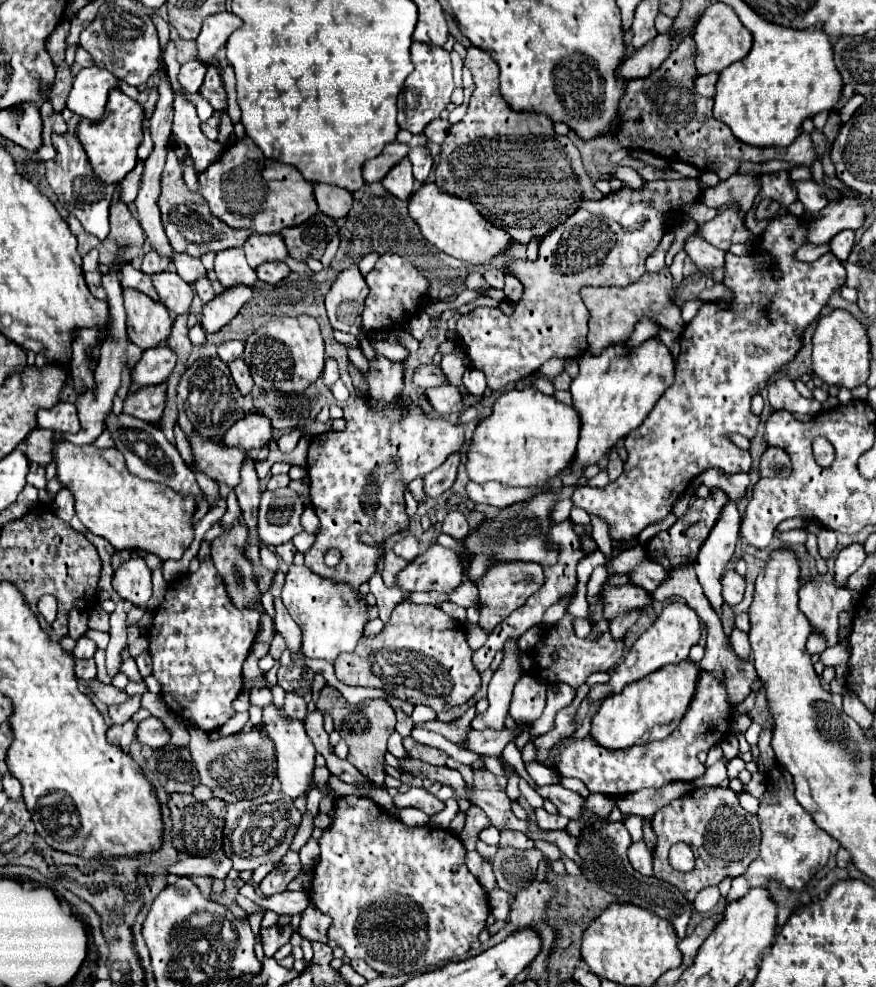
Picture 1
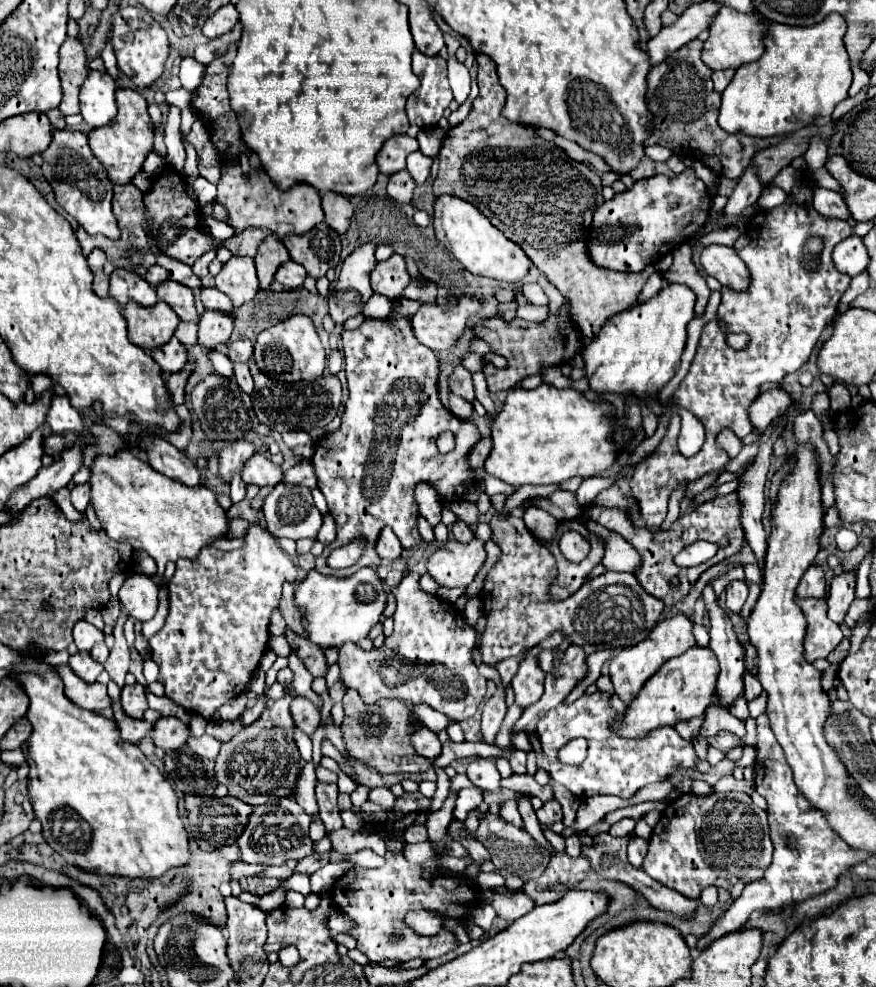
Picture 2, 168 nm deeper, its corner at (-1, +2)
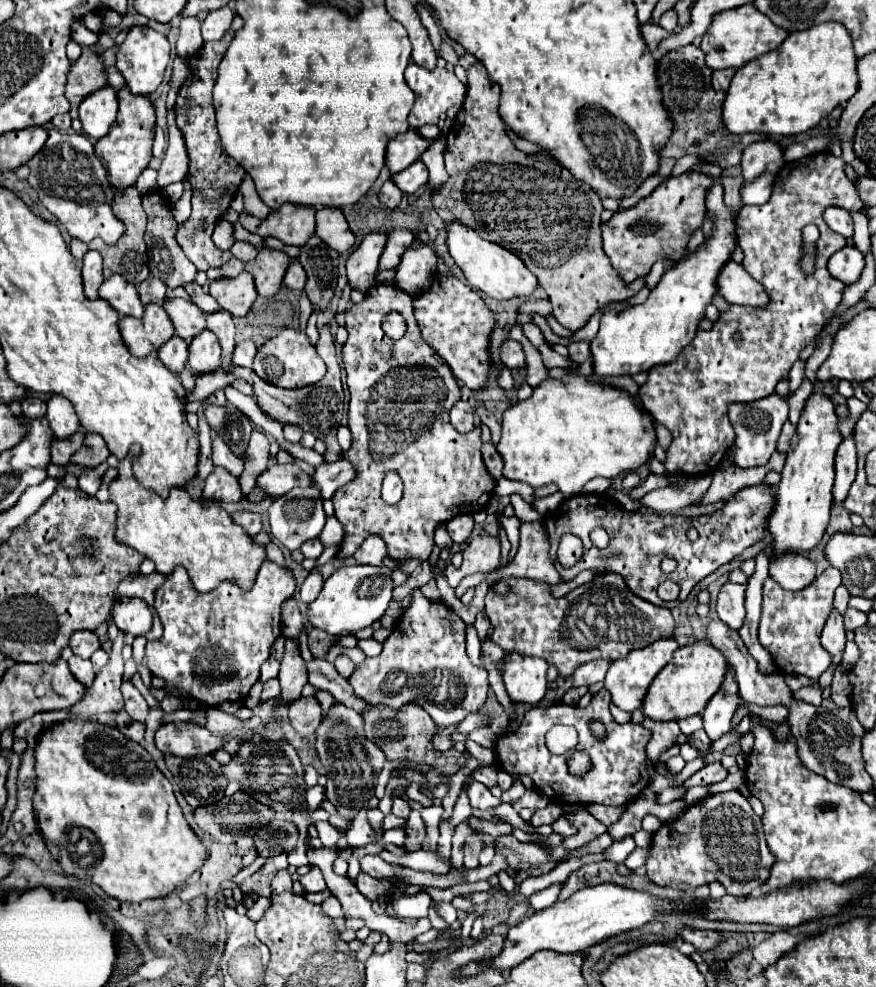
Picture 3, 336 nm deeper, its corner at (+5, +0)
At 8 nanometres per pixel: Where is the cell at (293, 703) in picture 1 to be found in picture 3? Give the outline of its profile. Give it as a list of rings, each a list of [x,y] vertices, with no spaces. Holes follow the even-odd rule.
[[[309,696],[309,698],[297,698],[295,702],[291,702],[289,706],[289,718],[291,718],[291,724],[293,728],[303,734],[303,736],[309,736],[317,730],[317,726],[321,724],[321,718],[323,718],[323,712],[321,712],[321,706],[319,702]]]

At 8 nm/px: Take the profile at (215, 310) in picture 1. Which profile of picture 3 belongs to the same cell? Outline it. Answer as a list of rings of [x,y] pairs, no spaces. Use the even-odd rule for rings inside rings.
[[[203,330],[189,344],[189,366],[193,372],[215,372],[219,368],[221,348],[211,330]]]

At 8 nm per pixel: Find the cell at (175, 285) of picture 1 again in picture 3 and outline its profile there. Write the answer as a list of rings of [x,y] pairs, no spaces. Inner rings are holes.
[[[175,298],[175,300],[165,300],[163,308],[167,310],[167,314],[175,326],[175,332],[183,340],[191,342],[197,334],[201,334],[205,330],[205,314],[199,312],[199,308],[193,302]]]

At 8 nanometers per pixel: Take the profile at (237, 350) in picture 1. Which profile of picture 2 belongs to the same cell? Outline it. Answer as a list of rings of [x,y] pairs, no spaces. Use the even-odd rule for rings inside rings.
[[[235,340],[227,344],[227,358],[231,362],[247,362],[251,356],[253,356],[251,340]]]

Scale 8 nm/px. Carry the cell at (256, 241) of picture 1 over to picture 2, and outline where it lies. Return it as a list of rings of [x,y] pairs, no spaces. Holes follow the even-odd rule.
[[[267,236],[265,242],[261,242],[255,254],[255,266],[257,266],[261,288],[269,288],[269,284],[273,282],[273,274],[287,260],[289,260],[289,254],[277,236]]]

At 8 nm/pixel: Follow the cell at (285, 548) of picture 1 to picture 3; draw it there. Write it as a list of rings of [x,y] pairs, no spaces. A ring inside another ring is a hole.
[[[315,538],[315,540],[307,540],[303,546],[301,546],[305,558],[319,558],[321,552],[323,552],[323,544]]]

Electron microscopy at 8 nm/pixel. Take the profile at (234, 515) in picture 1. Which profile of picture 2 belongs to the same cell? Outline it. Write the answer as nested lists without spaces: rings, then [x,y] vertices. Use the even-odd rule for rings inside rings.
[[[235,474],[233,476],[233,480],[231,480],[231,500],[233,500],[233,504],[237,504],[237,502],[241,502],[243,498],[245,498],[245,490],[247,490],[247,486],[245,486],[245,482],[241,480],[241,476],[239,474]]]

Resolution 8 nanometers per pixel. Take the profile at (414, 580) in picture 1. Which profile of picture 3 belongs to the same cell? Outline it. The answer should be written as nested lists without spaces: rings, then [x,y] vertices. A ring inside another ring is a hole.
[[[473,536],[467,550],[463,552],[463,566],[447,566],[447,582],[451,588],[457,588],[463,576],[475,572],[493,572],[501,566],[501,544],[497,536]]]

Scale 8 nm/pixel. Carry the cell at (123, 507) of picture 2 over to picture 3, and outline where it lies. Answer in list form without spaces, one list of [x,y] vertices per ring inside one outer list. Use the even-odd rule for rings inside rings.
[[[131,458],[119,462],[119,478],[111,482],[109,494],[111,502],[119,506],[117,540],[153,560],[159,574],[171,574],[177,566],[183,566],[199,592],[211,592],[223,580],[231,580],[239,584],[239,588],[251,590],[255,576],[267,558],[265,546],[255,544],[217,502],[203,504],[203,500],[193,500],[185,488],[173,488],[169,498],[163,500],[135,480]]]

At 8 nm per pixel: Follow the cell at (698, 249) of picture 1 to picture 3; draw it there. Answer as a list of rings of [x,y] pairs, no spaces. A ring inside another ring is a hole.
[[[733,260],[723,266],[717,280],[717,288],[719,294],[729,304],[755,306],[755,308],[769,304],[769,296],[765,288],[741,264],[735,264]]]

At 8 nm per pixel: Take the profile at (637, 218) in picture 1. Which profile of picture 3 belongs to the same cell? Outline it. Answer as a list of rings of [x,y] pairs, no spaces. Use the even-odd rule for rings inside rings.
[[[701,172],[671,176],[655,188],[649,198],[643,198],[637,206],[625,212],[615,212],[613,218],[601,226],[603,250],[625,282],[633,282],[635,278],[649,274],[651,266],[661,258],[677,262],[685,256],[691,234],[701,228],[703,218],[707,216],[705,196],[711,186],[713,180]]]

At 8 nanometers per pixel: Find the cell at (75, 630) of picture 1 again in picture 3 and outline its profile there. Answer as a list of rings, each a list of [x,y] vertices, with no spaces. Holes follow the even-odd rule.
[[[81,630],[81,632],[75,632],[71,636],[71,642],[69,642],[69,648],[73,650],[73,654],[81,656],[81,658],[91,658],[91,654],[99,648],[99,638],[95,636],[95,632],[87,632],[87,630]]]

